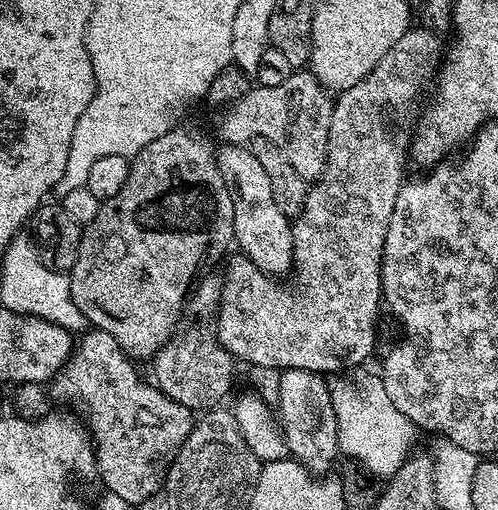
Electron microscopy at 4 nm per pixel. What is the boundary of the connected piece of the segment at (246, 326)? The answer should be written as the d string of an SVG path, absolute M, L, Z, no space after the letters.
M418 25L411 26L410 30L404 33L404 37L400 37L400 41L396 41L396 45L392 45L392 49L388 49L388 53L384 53L384 57L380 57L376 69L372 69L372 73L368 73L368 77L356 81L356 85L352 85L352 89L341 92L334 99L332 125L328 125L326 167L322 171L321 179L309 184L304 209L292 223L292 230L294 232L294 262L292 264L292 271L293 274L298 274L298 288L295 286L289 293L280 293L280 289L256 289L256 281L258 281L256 275L246 275L246 283L244 285L248 285L248 291L254 291L254 293L248 293L248 299L240 299L238 297L240 293L236 293L236 289L232 289L232 295L236 295L236 299L228 299L226 309L224 309L224 296L221 296L218 302L218 310L216 312L218 339L224 345L224 349L228 349L228 353L234 356L235 360L242 362L243 359L244 362L251 363L254 367L266 367L262 369L289 369L291 371L327 373L326 371L346 371L349 367L358 367L373 353L374 326L378 323L378 306L384 303L382 250L384 249L386 234L388 233L388 221L392 217L392 209L396 209L396 197L400 193L404 182L402 173L406 169L406 159L408 163L407 148L405 146L401 147L398 144L398 139L394 136L394 131L390 128L389 121L386 120L386 106L389 103L412 102L421 93L426 79L433 80L435 78L436 72L440 67L440 56L443 54L443 51L444 43L442 47L441 41L432 32L425 31L424 28L418 27Z

